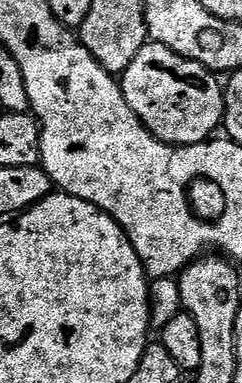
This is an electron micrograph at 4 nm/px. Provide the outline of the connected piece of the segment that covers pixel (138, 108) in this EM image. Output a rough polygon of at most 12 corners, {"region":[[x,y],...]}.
{"region":[[146,41],[120,75],[135,116],[168,146],[210,141],[218,75]]}

